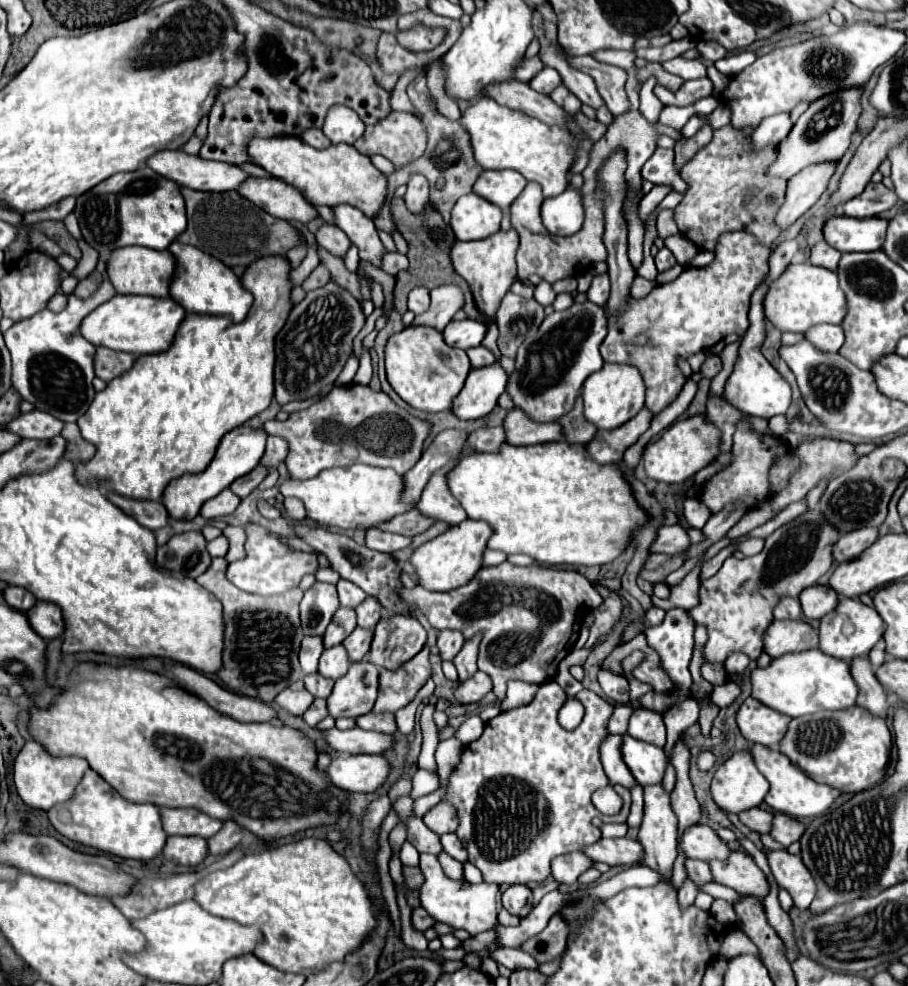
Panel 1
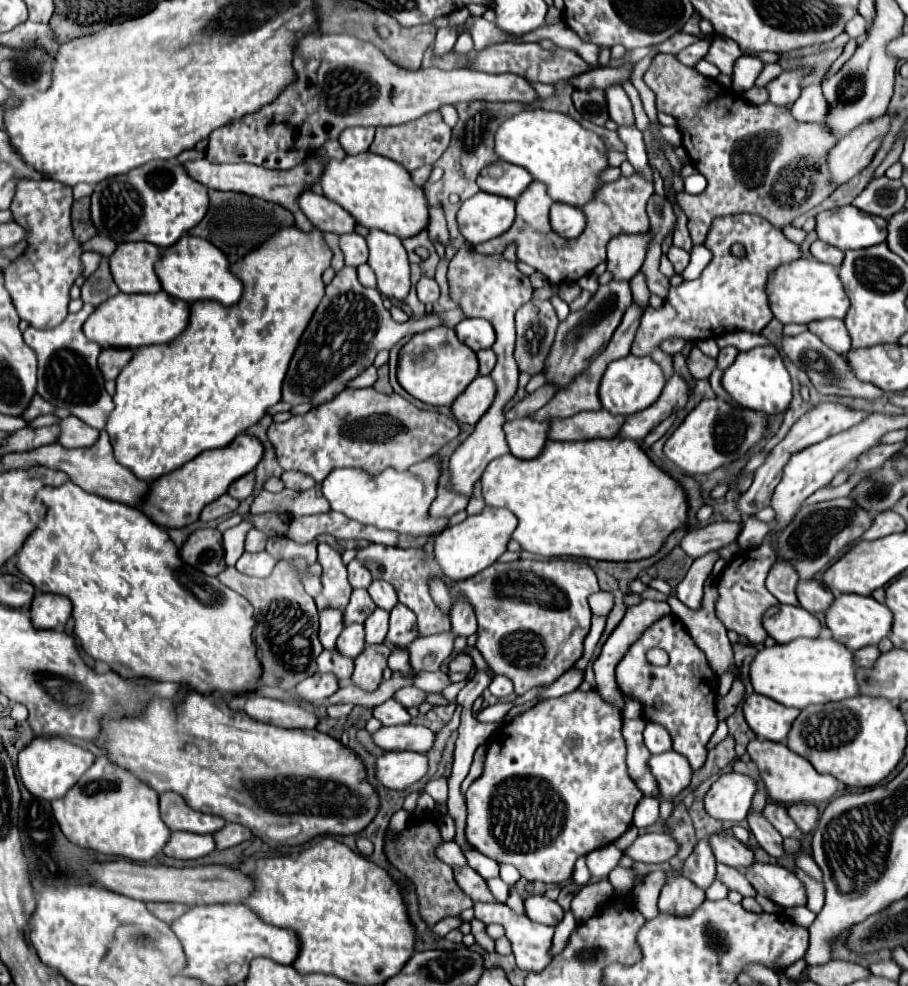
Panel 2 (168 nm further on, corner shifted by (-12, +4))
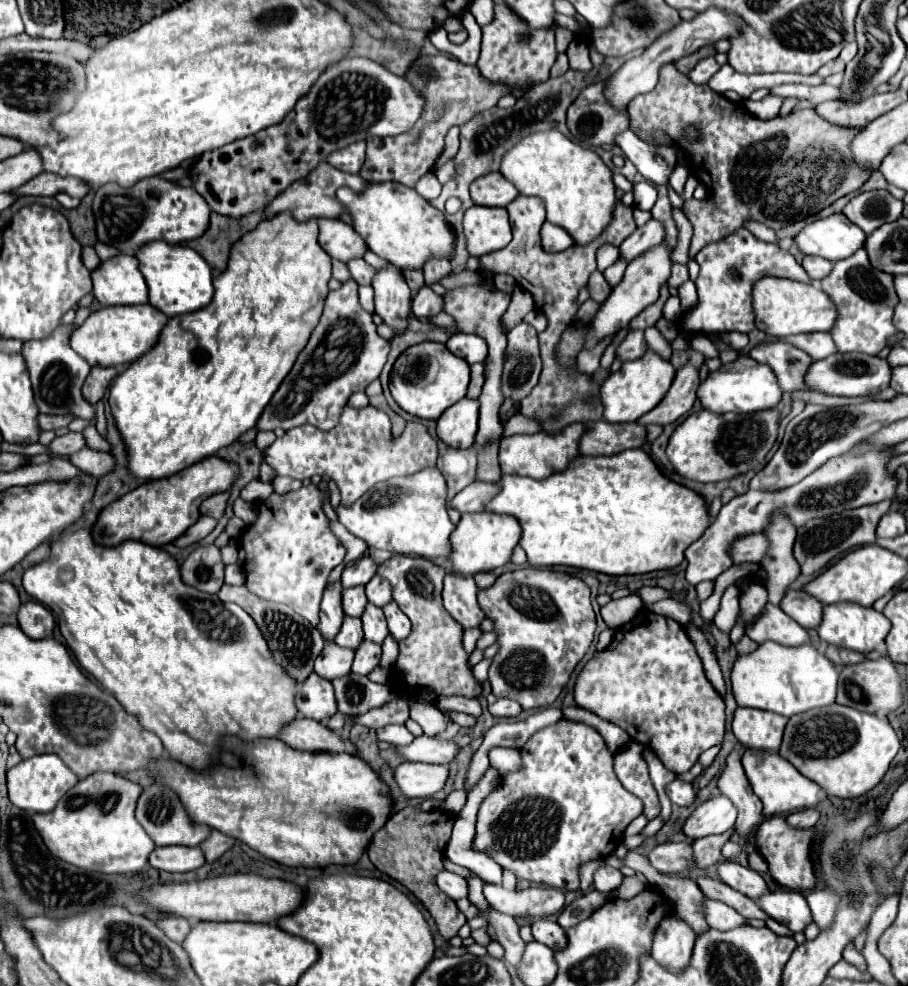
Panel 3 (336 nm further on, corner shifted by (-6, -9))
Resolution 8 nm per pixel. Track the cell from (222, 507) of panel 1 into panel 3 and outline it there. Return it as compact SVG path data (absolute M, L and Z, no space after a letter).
M202 515L182 537L178 537L174 543L178 545L178 547L188 547L188 545L192 545L192 543L198 543L200 539L204 539L208 533L212 533L214 531L214 527L216 527L216 519L214 517L208 517L208 515Z

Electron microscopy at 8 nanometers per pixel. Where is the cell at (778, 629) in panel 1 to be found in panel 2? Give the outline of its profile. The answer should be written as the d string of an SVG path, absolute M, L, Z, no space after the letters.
M776 604L770 610L766 610L762 618L764 630L768 636L772 636L778 644L790 642L794 638L816 638L820 634L820 622L810 612L806 612L800 606L786 606Z

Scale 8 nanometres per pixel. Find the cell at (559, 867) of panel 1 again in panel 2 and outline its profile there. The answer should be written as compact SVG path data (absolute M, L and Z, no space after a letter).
M608 844L604 848L598 848L588 854L588 868L594 878L608 878L608 874L618 866L618 862L623 856L623 852Z

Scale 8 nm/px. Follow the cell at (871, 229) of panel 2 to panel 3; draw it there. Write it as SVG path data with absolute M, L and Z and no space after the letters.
M844 213L830 215L806 225L796 237L796 245L804 255L818 255L828 261L840 261L864 247L866 233L848 223Z

